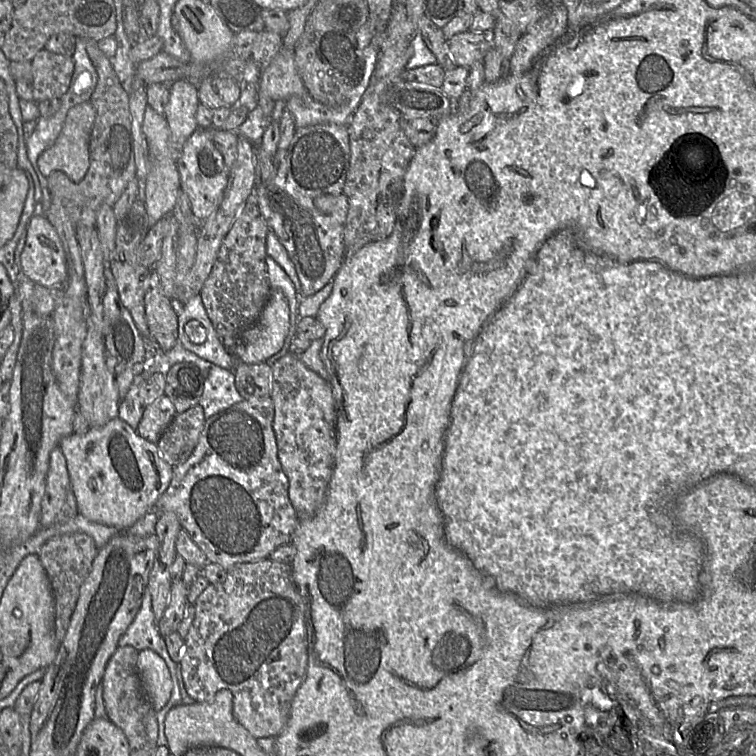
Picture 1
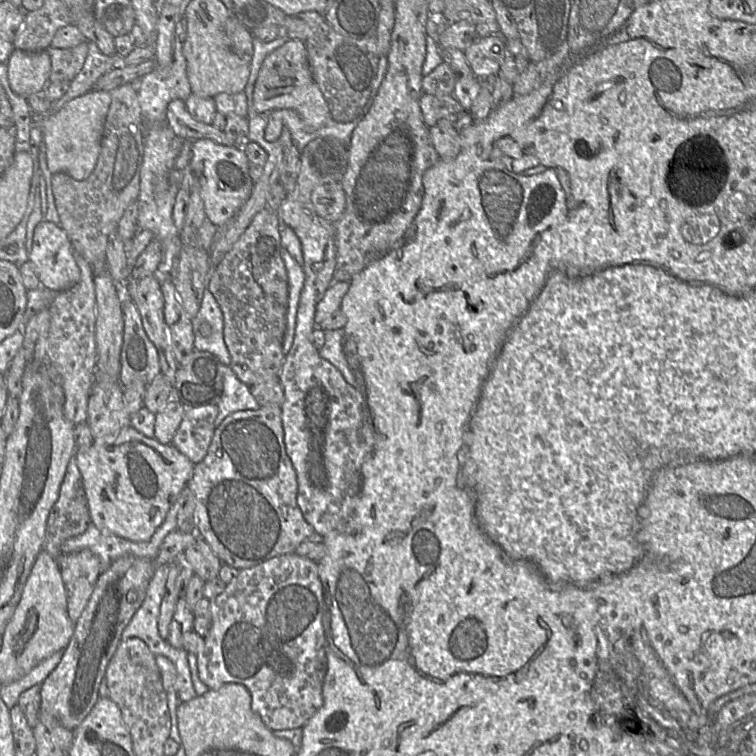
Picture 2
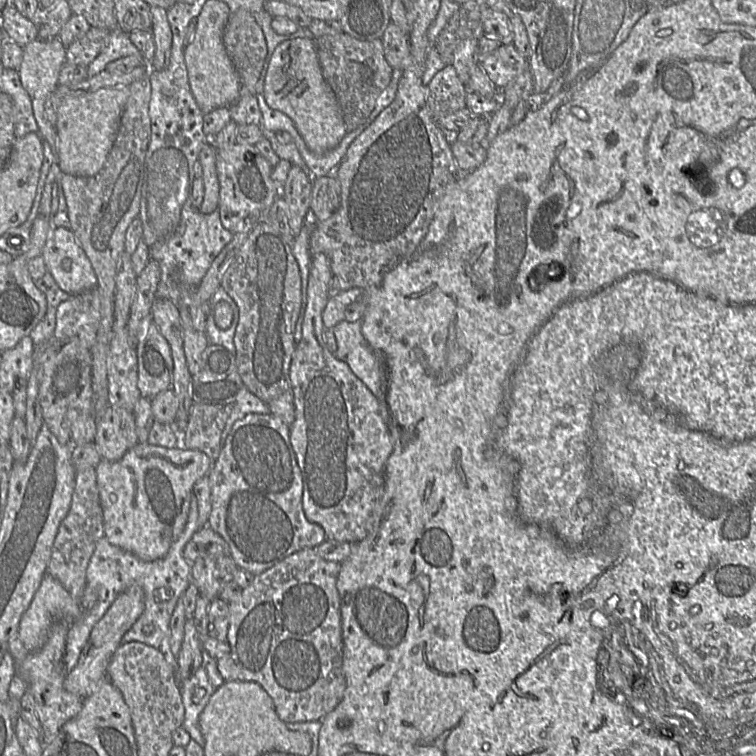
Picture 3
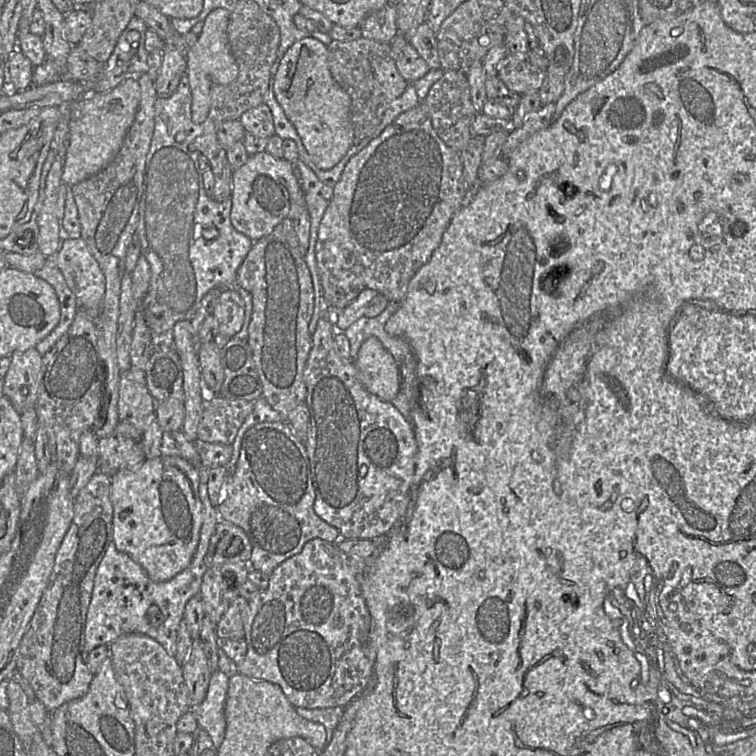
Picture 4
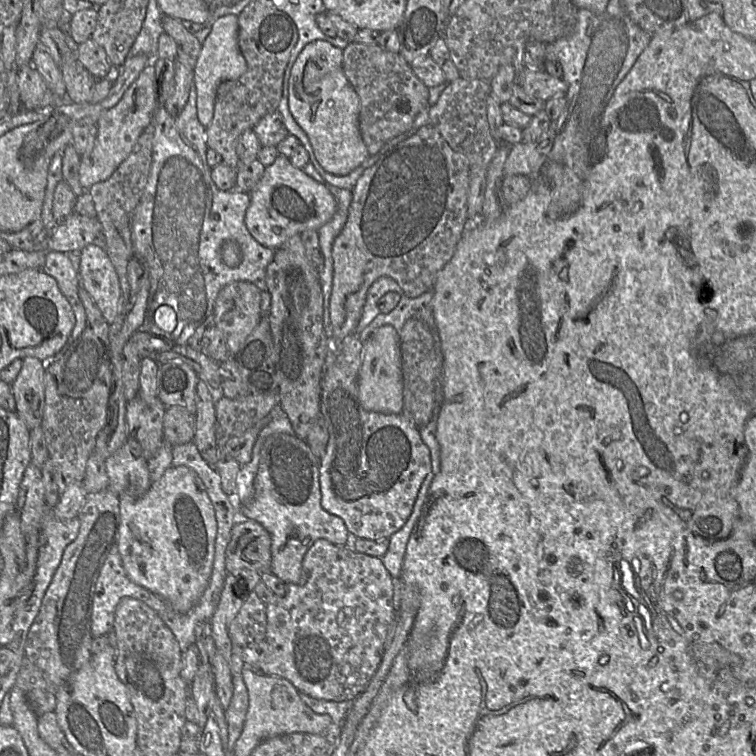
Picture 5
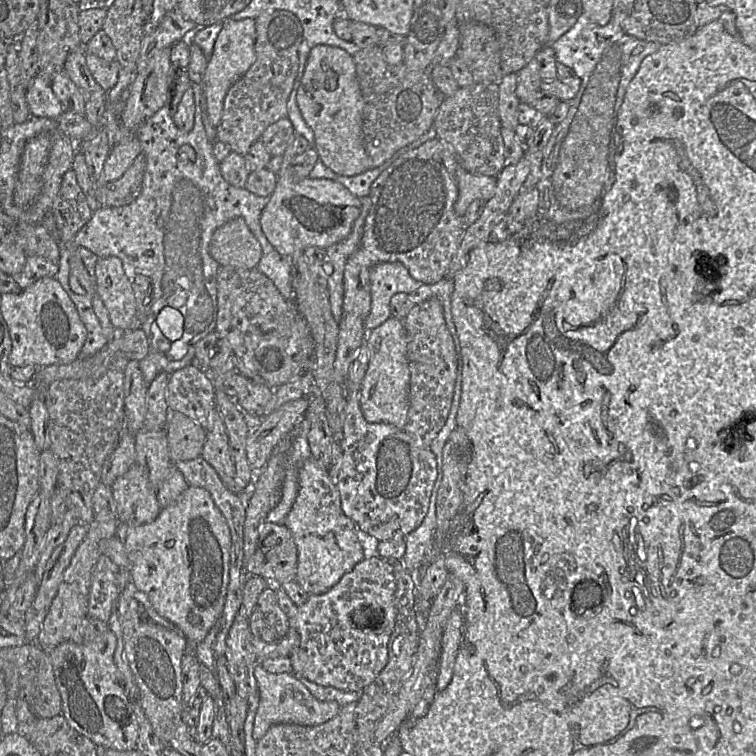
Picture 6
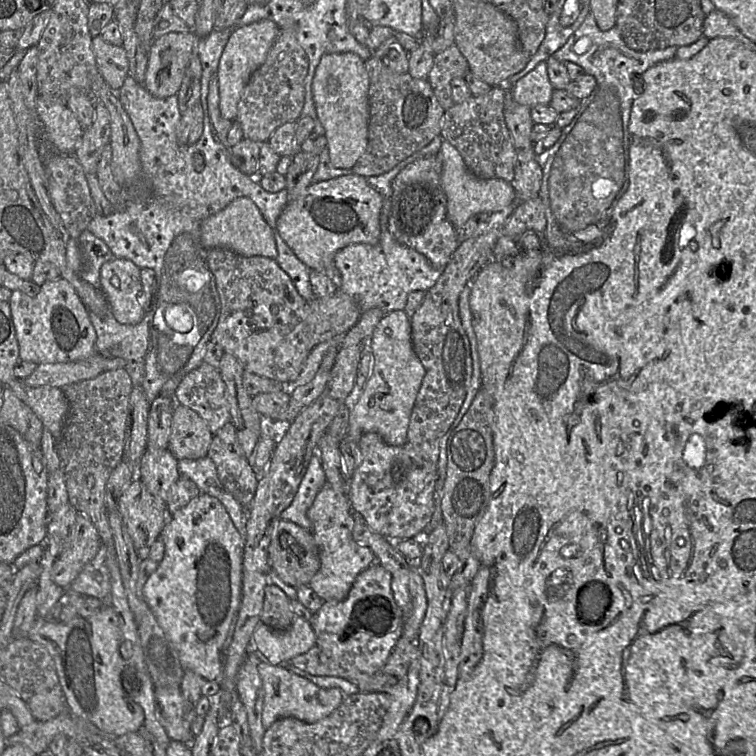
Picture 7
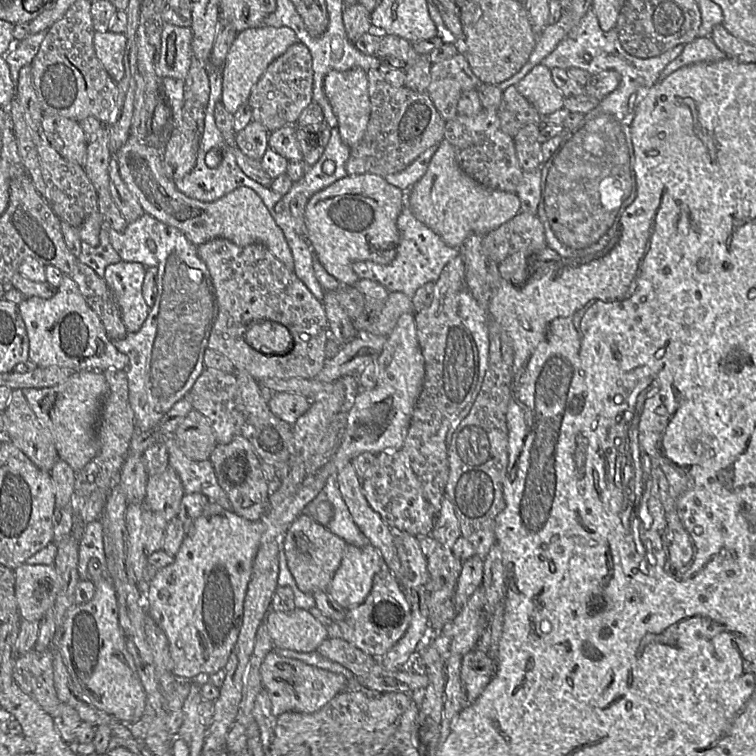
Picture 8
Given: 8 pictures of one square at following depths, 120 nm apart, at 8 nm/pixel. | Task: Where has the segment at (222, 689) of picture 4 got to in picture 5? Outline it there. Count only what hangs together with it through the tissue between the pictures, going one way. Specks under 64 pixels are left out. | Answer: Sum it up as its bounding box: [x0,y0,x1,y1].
[225,675,249,749]

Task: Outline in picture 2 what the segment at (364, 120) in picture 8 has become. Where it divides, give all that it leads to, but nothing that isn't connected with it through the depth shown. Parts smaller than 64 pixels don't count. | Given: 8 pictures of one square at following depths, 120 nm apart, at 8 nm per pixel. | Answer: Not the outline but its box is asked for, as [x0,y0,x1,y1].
[253,40,333,132]

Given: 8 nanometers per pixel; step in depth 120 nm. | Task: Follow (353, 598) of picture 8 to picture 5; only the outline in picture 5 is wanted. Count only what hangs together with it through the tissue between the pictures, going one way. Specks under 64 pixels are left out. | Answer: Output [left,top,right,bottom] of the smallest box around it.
[239,433,362,585]

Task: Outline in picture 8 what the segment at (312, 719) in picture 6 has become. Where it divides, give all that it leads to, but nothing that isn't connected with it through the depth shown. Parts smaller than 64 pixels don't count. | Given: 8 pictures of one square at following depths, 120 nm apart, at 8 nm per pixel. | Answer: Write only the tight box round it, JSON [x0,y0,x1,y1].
[261,651,349,718]

